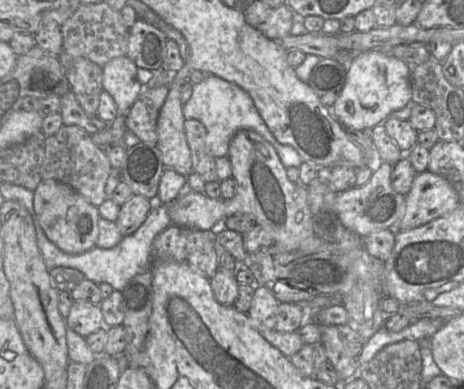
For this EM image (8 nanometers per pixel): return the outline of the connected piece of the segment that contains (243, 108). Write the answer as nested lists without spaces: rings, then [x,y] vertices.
[[[208,74],[203,81],[195,84],[193,86],[192,96],[183,105],[182,111],[185,119],[198,120],[205,126],[207,131],[205,147],[207,153],[210,154],[213,158],[228,156],[229,144],[234,135],[240,130],[249,129],[259,133],[275,148],[282,164],[286,169],[290,167],[298,168],[303,163],[299,153],[292,146],[280,143],[271,133],[258,110],[256,109],[250,95],[236,84],[228,82],[218,76]]]

